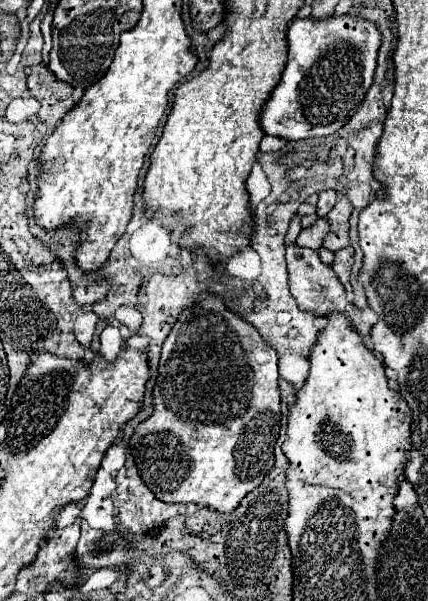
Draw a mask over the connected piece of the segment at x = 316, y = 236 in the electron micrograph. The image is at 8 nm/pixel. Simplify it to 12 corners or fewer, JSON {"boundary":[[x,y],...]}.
{"boundary":[[318,219],[298,235],[296,245],[318,251],[328,219]]}

